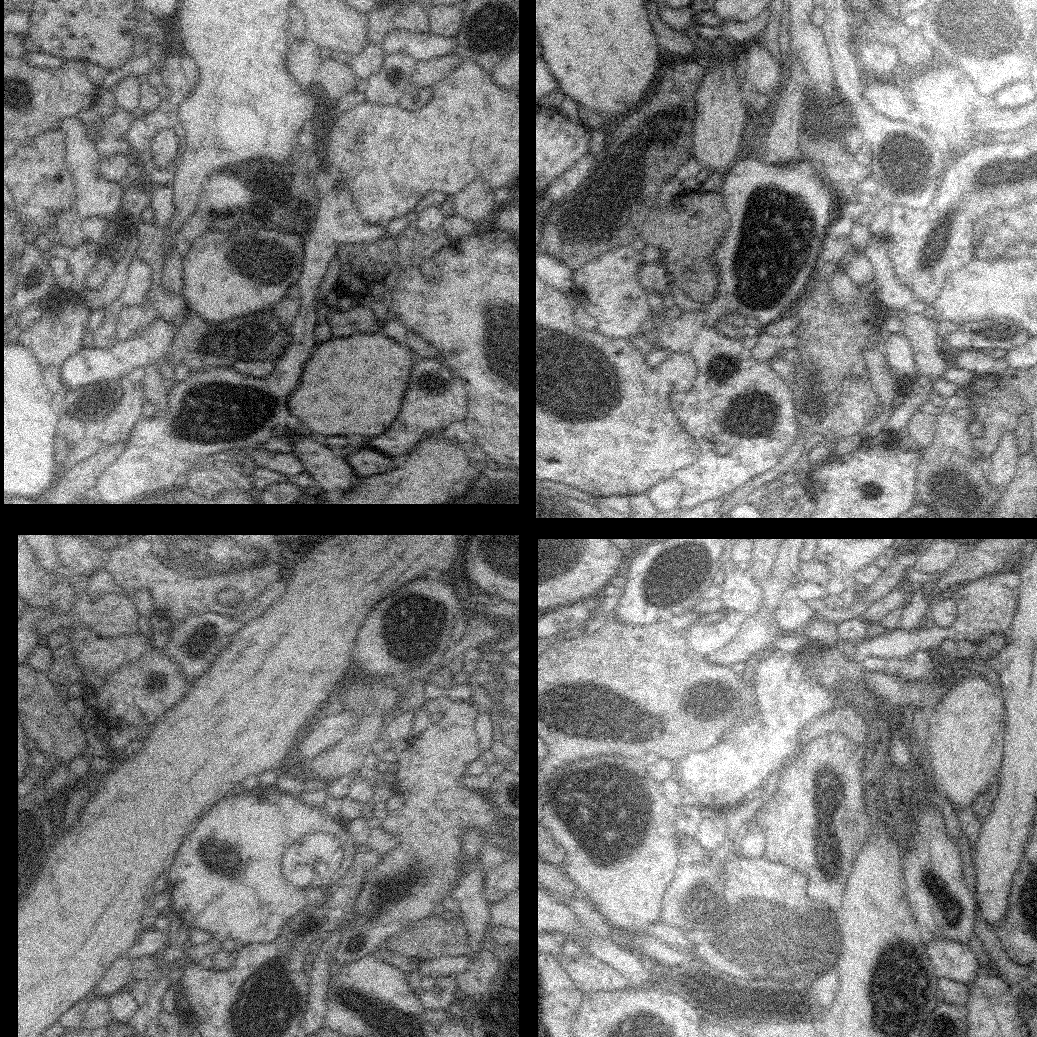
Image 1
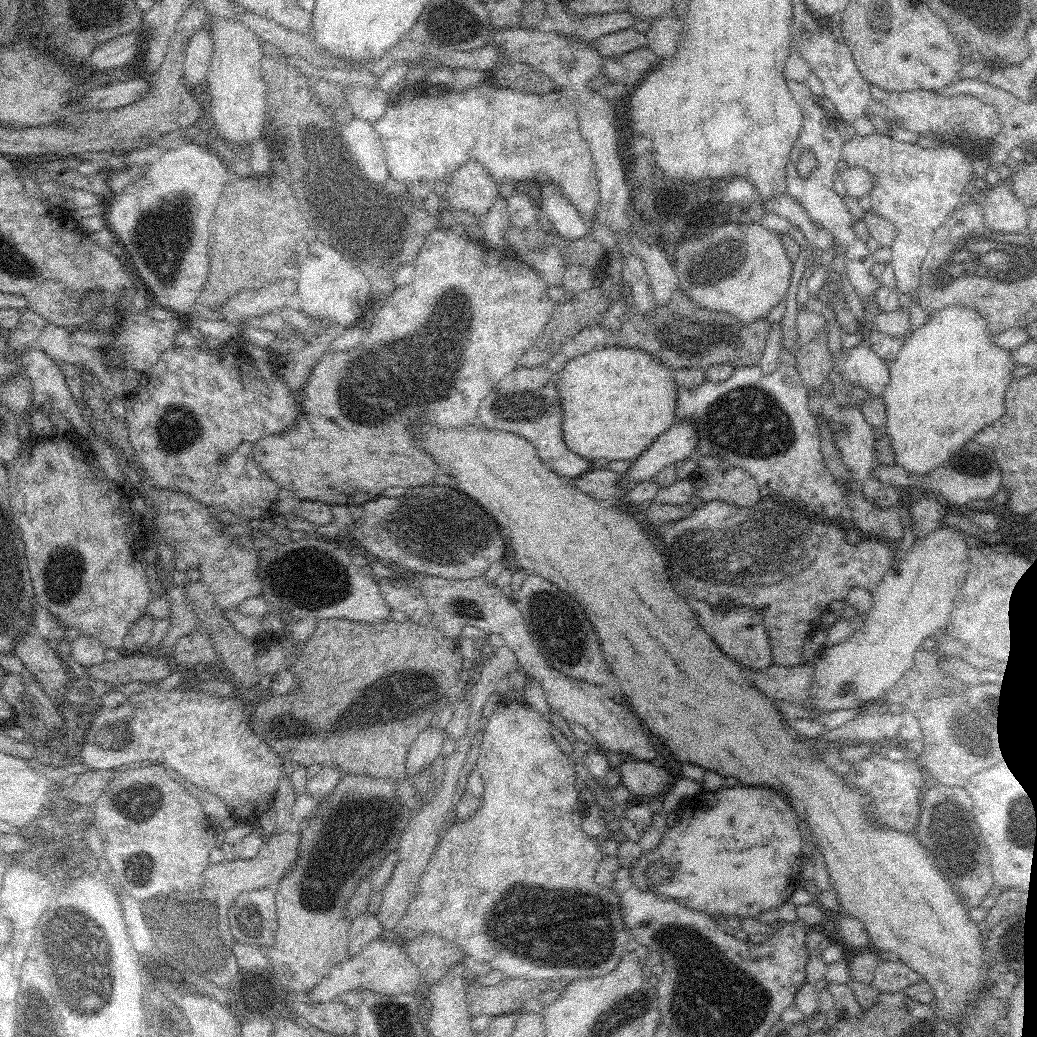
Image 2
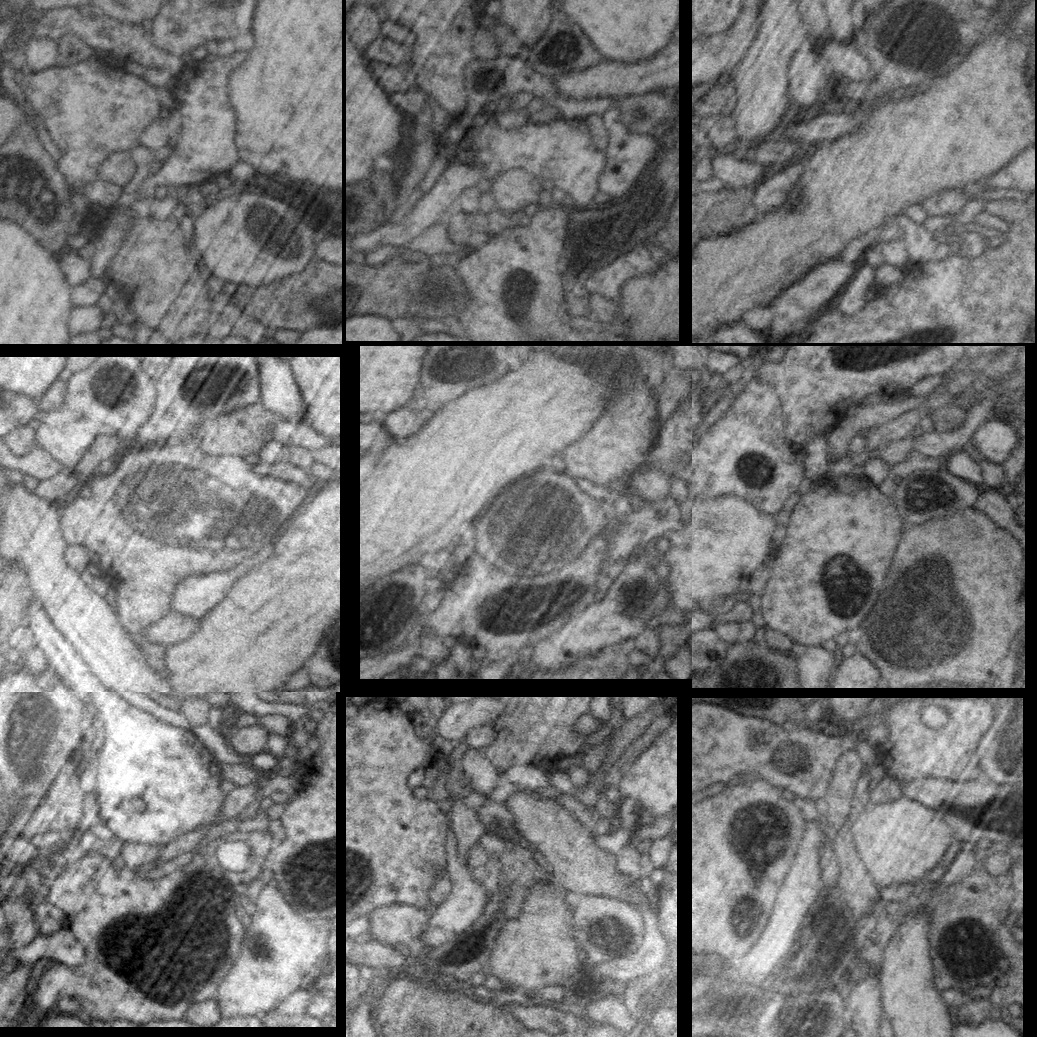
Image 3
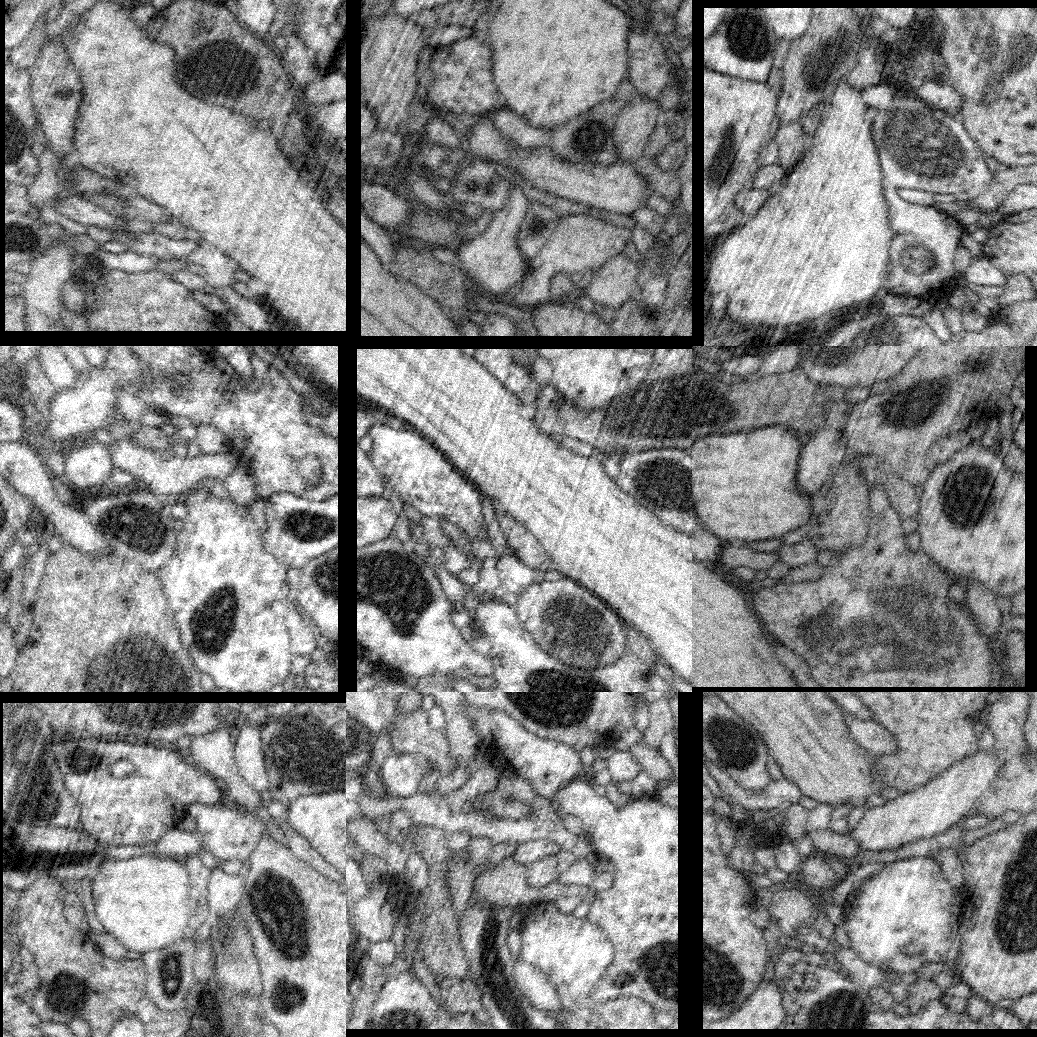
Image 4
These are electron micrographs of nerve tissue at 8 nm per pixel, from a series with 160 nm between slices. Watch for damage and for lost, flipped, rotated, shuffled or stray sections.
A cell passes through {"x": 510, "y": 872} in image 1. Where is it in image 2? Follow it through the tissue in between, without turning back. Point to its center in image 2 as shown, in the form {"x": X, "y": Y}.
{"x": 437, "y": 955}

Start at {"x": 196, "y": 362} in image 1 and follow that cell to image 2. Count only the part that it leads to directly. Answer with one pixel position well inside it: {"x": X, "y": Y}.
{"x": 680, "y": 335}

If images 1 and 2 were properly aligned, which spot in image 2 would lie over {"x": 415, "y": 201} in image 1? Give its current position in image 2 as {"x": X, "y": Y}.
{"x": 538, "y": 203}

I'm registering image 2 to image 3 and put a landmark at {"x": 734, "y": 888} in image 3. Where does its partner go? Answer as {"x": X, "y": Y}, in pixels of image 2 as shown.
{"x": 152, "y": 843}

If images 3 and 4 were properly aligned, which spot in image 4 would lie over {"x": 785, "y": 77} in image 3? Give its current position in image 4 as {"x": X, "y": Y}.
{"x": 367, "y": 145}

